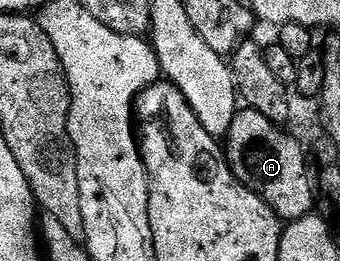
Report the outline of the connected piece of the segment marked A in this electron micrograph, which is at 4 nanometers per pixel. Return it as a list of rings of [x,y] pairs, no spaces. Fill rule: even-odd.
[[[240,109],[237,110],[226,136],[226,154],[234,177],[238,177],[242,185],[258,193],[258,197],[262,197],[262,201],[266,201],[266,205],[274,209],[281,221],[301,219],[313,214],[315,207],[312,206],[316,203],[317,195],[305,148],[297,136],[296,140],[294,136],[287,135],[286,131],[271,123],[260,112]]]

